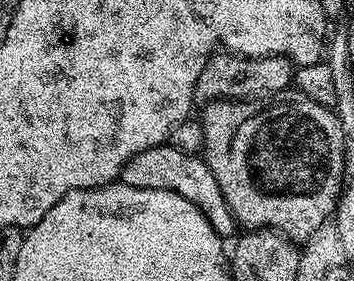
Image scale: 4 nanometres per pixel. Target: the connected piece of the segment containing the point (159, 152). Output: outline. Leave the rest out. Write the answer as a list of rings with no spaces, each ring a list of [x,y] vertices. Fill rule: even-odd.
[[[173,145],[144,149],[144,153],[126,162],[120,179],[121,182],[132,185],[136,189],[164,189],[172,193],[180,193],[180,197],[188,197],[188,201],[192,201],[205,213],[211,225],[218,230],[219,235],[230,237],[235,234],[234,214],[231,213],[228,201],[220,191],[220,185],[217,184],[212,169],[209,168],[201,154],[189,155]]]

